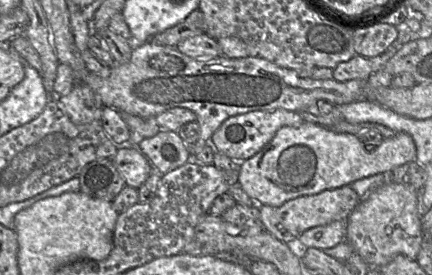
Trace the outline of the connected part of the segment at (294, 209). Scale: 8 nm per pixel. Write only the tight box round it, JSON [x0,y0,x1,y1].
[258,185,361,248]

